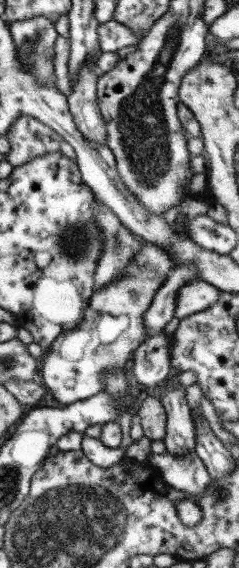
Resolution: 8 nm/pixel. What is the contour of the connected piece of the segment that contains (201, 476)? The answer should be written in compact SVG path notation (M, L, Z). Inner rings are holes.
M169 451L160 455L151 454L150 465L155 468L163 483L197 497L201 497L207 491L207 485L212 482L195 451L183 457L173 457Z

